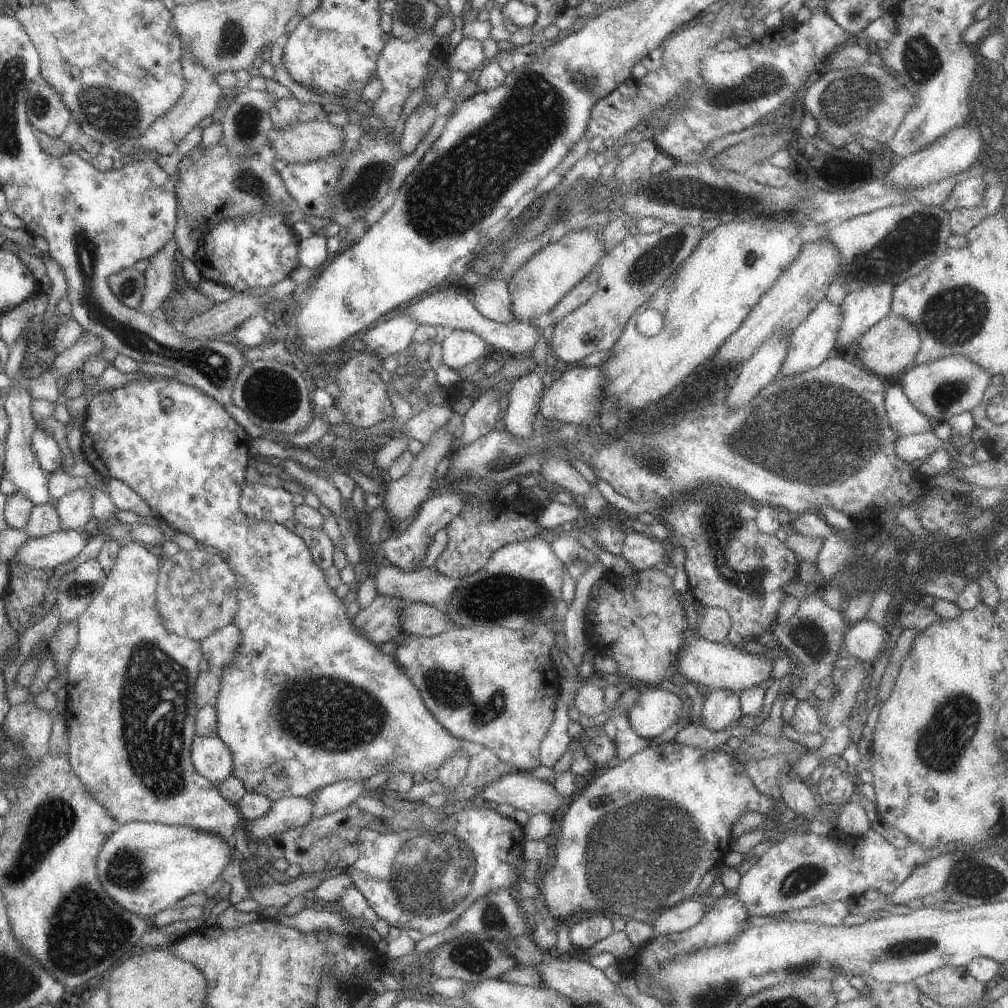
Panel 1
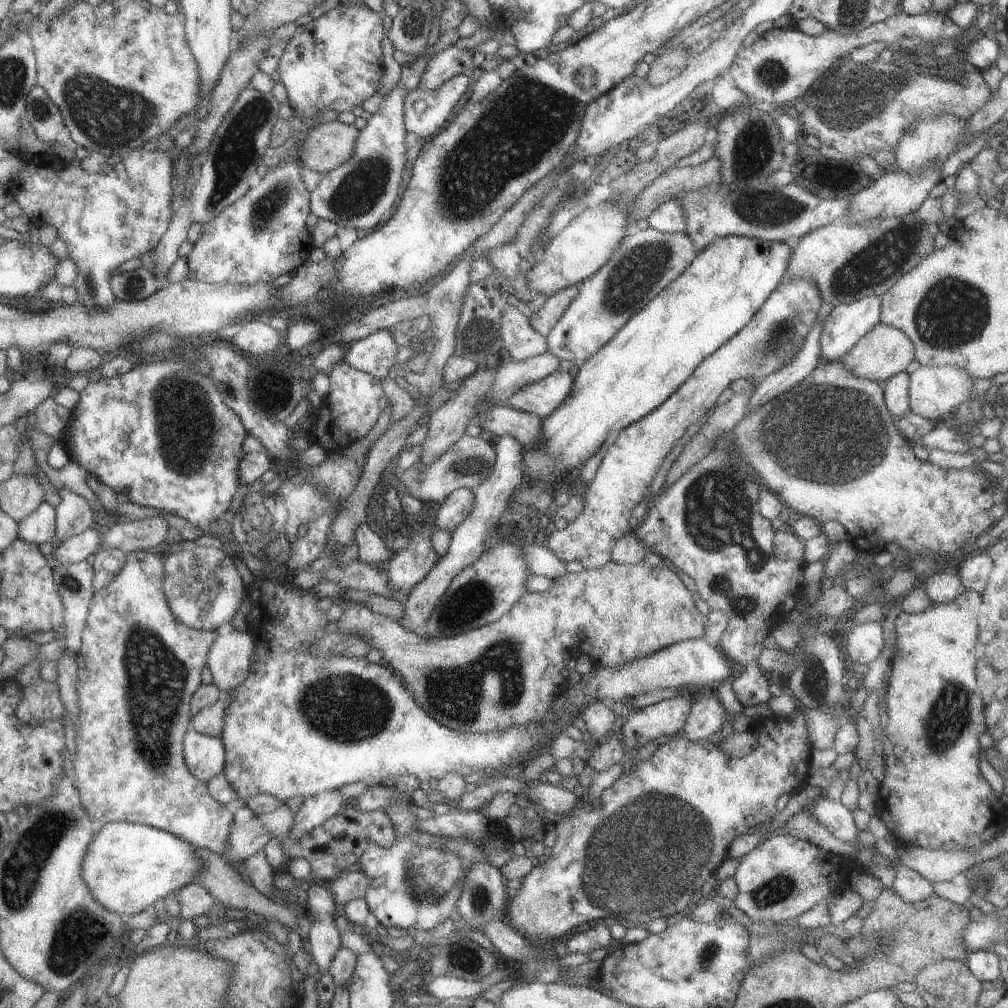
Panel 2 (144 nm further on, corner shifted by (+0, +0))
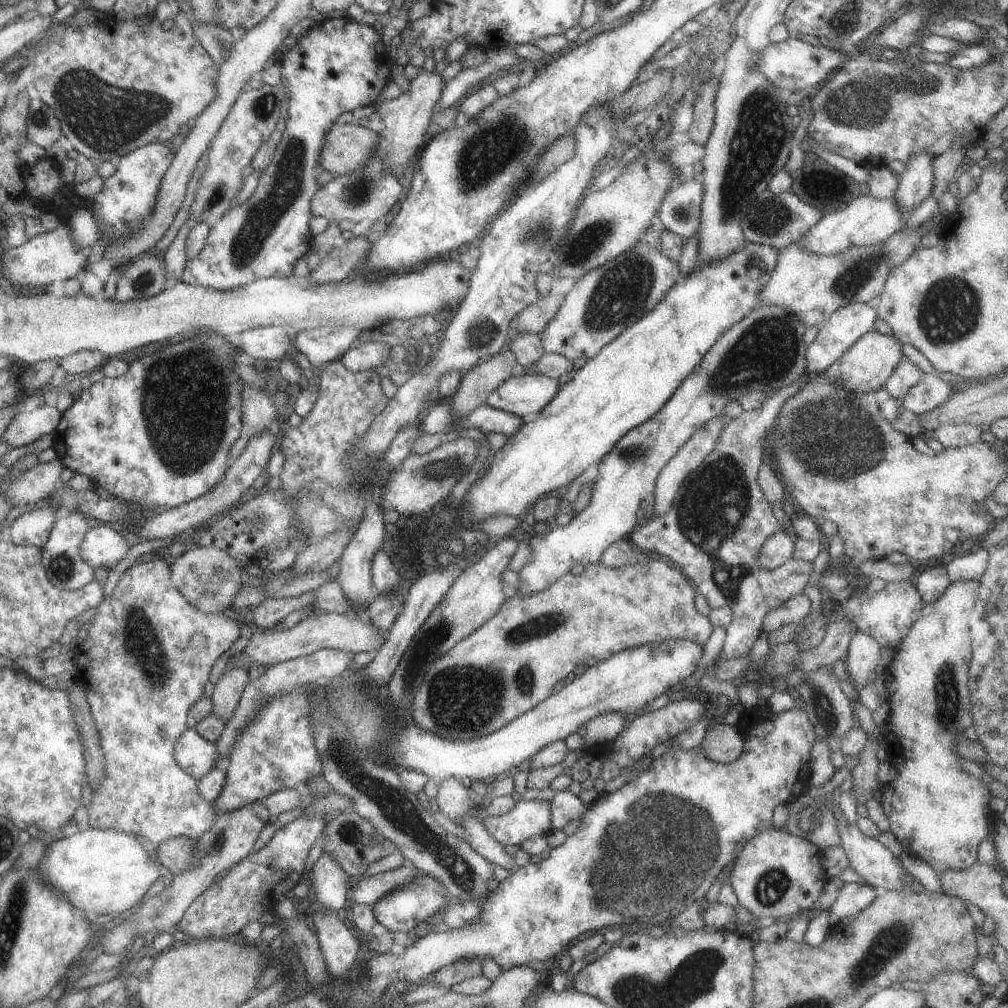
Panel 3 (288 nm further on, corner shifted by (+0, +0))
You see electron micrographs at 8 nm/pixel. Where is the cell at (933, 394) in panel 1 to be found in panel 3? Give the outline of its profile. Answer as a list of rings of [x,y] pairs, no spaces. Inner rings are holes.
[[[923,372],[923,376],[909,388],[901,404],[905,410],[921,416],[935,410],[945,400],[949,400],[955,390],[957,386],[941,380],[937,372]]]

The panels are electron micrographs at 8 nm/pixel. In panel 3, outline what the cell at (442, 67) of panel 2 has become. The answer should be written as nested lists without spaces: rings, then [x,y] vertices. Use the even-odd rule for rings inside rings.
[[[421,68],[419,74],[409,82],[409,90],[405,94],[397,96],[395,100],[383,102],[379,108],[375,108],[383,122],[383,128],[379,130],[379,138],[385,142],[383,154],[387,154],[387,166],[393,170],[393,174],[397,178],[401,178],[401,174],[405,172],[409,162],[415,160],[417,150],[423,144],[423,136],[429,126],[429,120],[433,116],[433,108],[443,92],[443,86],[445,86],[445,82],[443,82],[441,74],[427,72],[425,68]]]

